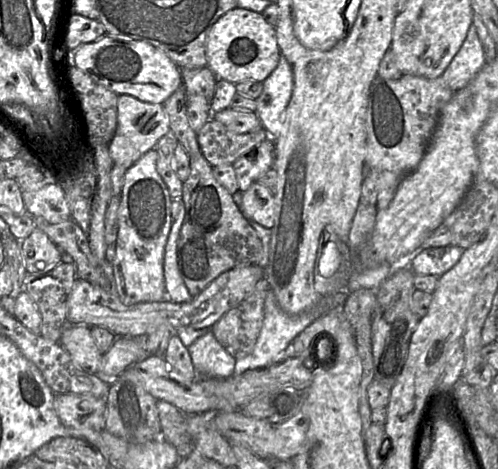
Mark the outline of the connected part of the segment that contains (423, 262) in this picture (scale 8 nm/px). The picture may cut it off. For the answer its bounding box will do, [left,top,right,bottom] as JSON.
[408,245,464,277]

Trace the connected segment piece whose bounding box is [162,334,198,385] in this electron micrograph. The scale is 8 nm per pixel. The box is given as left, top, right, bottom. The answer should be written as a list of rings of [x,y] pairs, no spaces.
[[[176,334],[170,337],[162,356],[170,367],[169,378],[182,385],[190,385],[198,378],[189,349]]]

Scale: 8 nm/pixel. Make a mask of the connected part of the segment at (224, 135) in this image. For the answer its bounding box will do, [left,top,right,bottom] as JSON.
[197,119,269,167]

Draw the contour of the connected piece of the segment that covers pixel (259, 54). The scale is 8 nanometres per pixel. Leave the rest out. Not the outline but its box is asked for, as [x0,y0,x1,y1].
[207,7,280,84]

